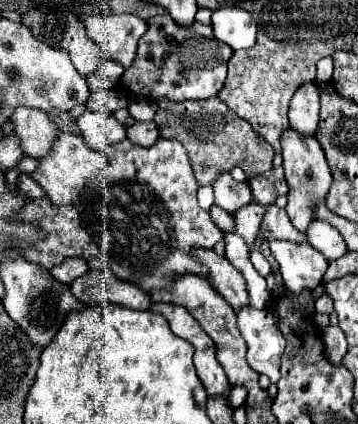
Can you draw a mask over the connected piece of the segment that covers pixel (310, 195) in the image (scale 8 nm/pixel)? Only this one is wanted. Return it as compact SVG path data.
M288 127L282 137L282 157L284 157L284 171L286 171L286 181L290 183L290 193L288 193L288 205L286 205L286 213L290 217L290 221L294 223L294 227L298 231L306 231L306 227L312 223L314 215L312 215L312 205L320 199L326 197L326 191L330 189L332 183L332 175L324 157L324 151L318 143L316 137L312 135L302 135L298 131L294 131L292 127Z

